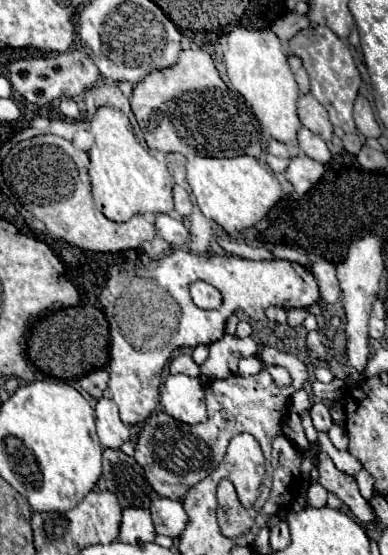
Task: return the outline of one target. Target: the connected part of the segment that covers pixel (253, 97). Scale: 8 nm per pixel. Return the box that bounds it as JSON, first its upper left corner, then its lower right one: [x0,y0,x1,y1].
[224,27,302,143]

